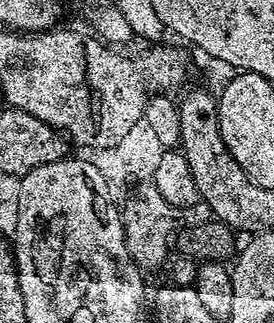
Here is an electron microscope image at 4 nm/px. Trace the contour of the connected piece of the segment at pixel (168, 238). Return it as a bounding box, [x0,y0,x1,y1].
[121,183,213,271]

